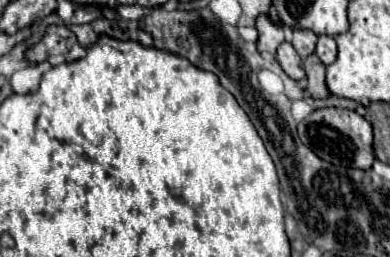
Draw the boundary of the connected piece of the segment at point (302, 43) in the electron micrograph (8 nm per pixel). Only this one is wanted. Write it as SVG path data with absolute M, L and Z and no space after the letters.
M293 29L291 45L295 47L295 51L299 53L299 57L301 57L301 59L307 59L307 57L315 51L315 43L317 43L317 35L315 35L313 31Z

